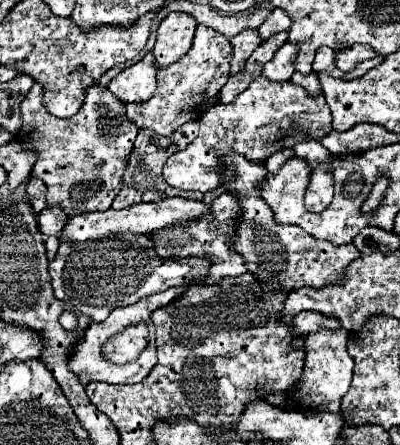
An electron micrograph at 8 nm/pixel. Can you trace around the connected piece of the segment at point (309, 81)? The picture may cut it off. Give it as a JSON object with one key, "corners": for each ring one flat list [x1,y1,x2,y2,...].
{"corners":[[294,73,292,75,292,81,296,83,296,85,300,85,300,87,304,87,306,89,306,93,310,95,320,95,322,93,322,85,320,85,320,81,318,81,318,77,314,75,314,73,310,73,310,75,300,75,300,73]]}

